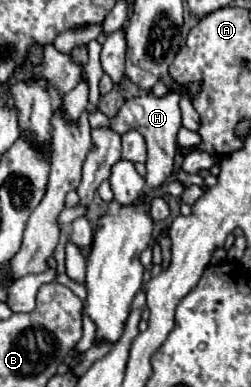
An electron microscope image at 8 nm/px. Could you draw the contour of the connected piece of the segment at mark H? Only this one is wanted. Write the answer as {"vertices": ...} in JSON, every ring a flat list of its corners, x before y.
{"vertices":[[169,92,163,98,155,98,153,94,143,96,143,98,131,98,127,100,119,114,115,118,107,118,101,110,89,110,89,124,91,128,97,126,109,126,113,128,117,134,123,134,127,130,137,130,143,134,145,142,147,142,147,176,145,182,151,188,157,188,161,184,165,184,165,180,169,178,169,174,173,172,173,158,177,152,177,132,181,128,181,110,179,110,179,92]]}

